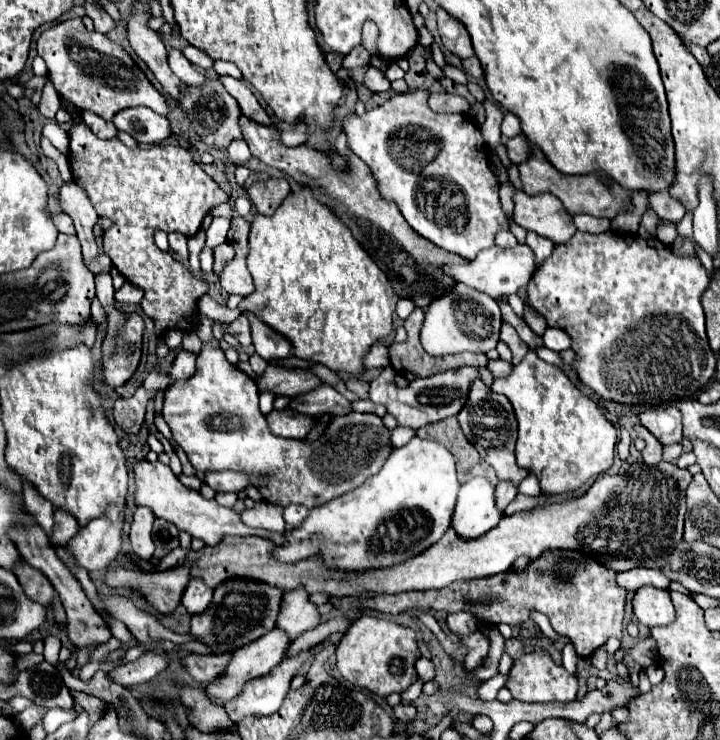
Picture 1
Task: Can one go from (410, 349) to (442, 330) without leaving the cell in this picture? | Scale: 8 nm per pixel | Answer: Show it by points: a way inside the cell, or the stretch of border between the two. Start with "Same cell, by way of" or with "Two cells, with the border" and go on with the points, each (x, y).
Two cells, with the border (424, 309), (425, 317), (420, 331), (420, 341), (427, 354), (436, 357), (445, 357), (448, 355), (463, 352), (486, 353)

